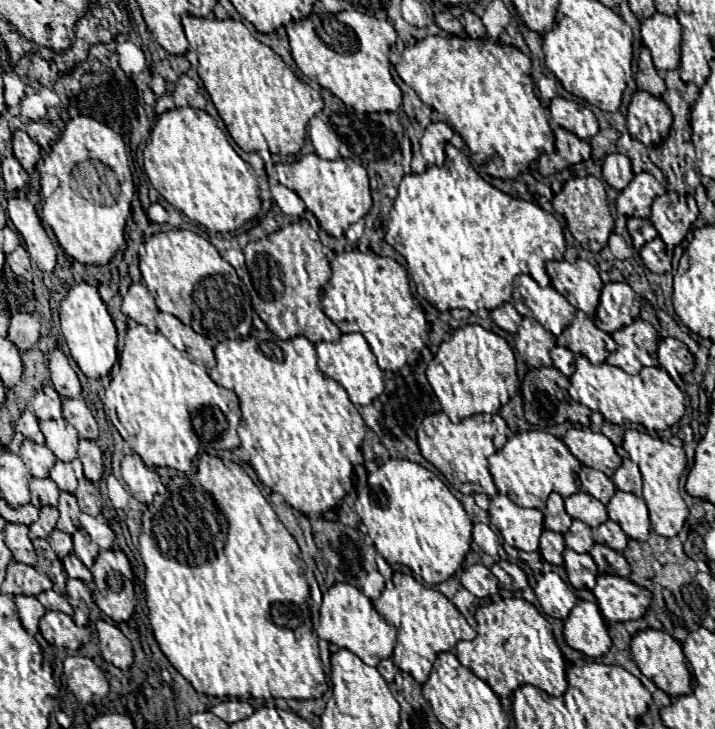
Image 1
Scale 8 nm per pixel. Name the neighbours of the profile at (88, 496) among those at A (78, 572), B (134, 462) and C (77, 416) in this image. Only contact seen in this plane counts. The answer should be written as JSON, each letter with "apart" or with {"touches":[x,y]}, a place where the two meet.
{"A":"apart","B":"apart","C":"apart"}

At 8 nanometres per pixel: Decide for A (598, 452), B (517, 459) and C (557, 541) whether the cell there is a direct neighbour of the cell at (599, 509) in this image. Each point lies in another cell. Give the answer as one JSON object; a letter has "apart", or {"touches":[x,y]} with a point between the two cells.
{"A":"apart","B":{"touches":[572,494]},"C":"apart"}

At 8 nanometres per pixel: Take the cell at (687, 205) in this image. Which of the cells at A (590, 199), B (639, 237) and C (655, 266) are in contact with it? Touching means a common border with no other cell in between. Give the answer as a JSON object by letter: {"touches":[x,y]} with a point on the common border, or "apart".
{"A":"apart","B":{"touches":[654,226]},"C":{"touches":[664,242]}}

